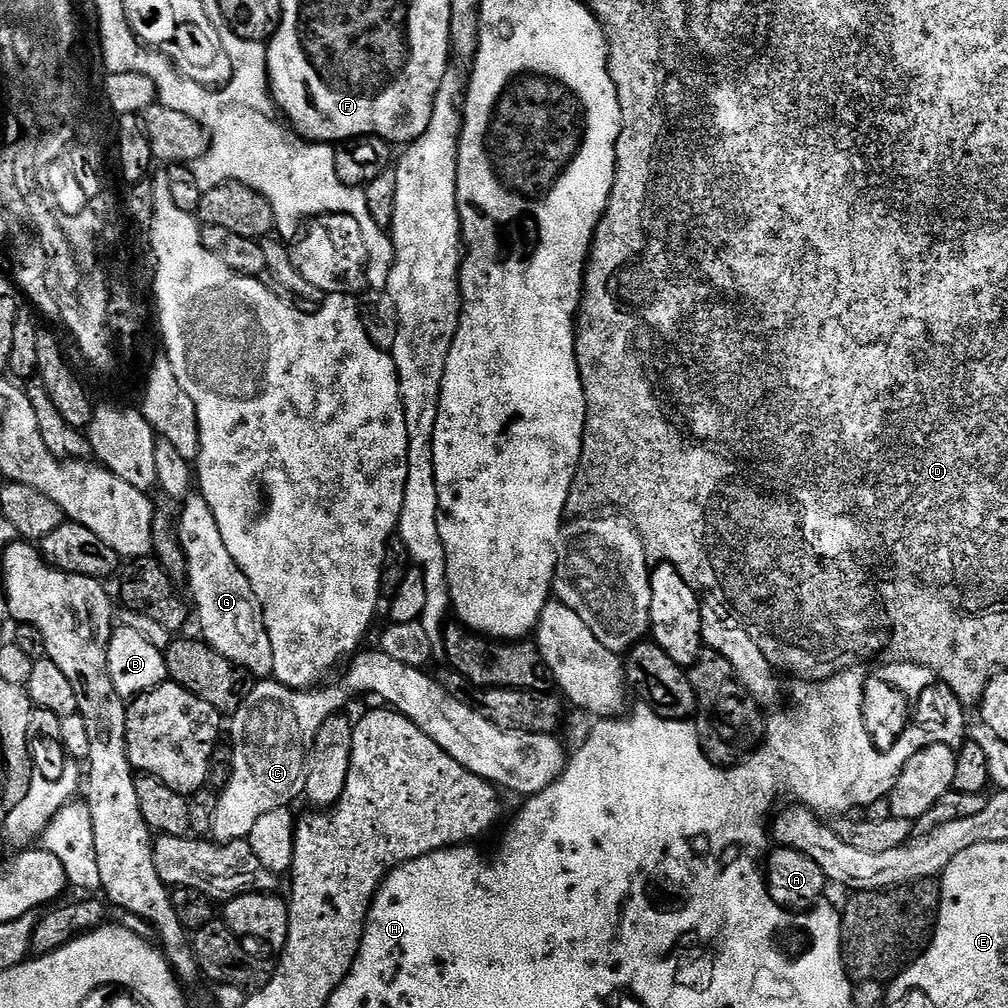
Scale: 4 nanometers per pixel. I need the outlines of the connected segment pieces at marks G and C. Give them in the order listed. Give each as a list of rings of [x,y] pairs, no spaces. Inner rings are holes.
[[[189,494],[182,501],[181,508],[184,509],[180,512],[180,524],[178,520],[178,539],[184,552],[184,567],[188,588],[192,591],[194,616],[200,619],[199,635],[222,658],[244,668],[253,678],[271,677],[274,650],[270,646],[270,634],[266,630],[262,606],[246,574],[242,574],[238,562],[230,558],[230,550],[226,550],[226,542],[222,542],[222,530],[218,530],[218,522],[206,498]]]
[[[268,678],[263,682],[257,683],[253,687],[251,694],[242,702],[241,708],[230,716],[230,722],[232,722],[232,777],[228,780],[228,789],[222,794],[219,793],[216,809],[212,815],[212,831],[210,836],[213,841],[229,844],[231,840],[247,840],[250,830],[254,830],[254,826],[258,823],[258,818],[262,818],[262,814],[268,813],[269,810],[278,810],[279,808],[287,808],[295,805],[295,800],[298,798],[301,799],[304,796],[304,787],[306,786],[304,772],[308,769],[308,755],[316,744],[318,730],[328,721],[330,716],[335,716],[341,711],[340,703],[344,700],[343,694],[338,689],[324,687],[320,686],[315,690],[287,688],[285,684],[278,684],[275,679]]]

